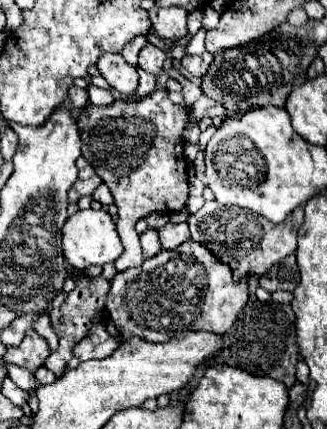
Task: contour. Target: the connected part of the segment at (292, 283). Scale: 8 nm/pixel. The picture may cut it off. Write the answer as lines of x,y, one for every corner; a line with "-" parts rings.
292,253
282,263
274,265
274,269
270,269
270,273
266,273
260,279
260,287
264,287
270,293
278,289
294,291
298,287
298,281
300,281
300,269
296,265
296,255

